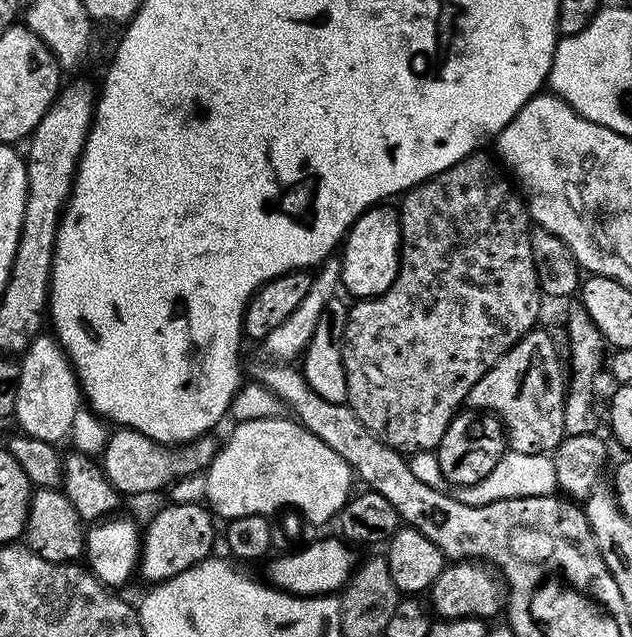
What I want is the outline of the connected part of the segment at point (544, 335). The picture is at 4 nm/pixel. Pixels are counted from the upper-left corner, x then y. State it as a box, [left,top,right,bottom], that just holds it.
[466,330,568,454]

